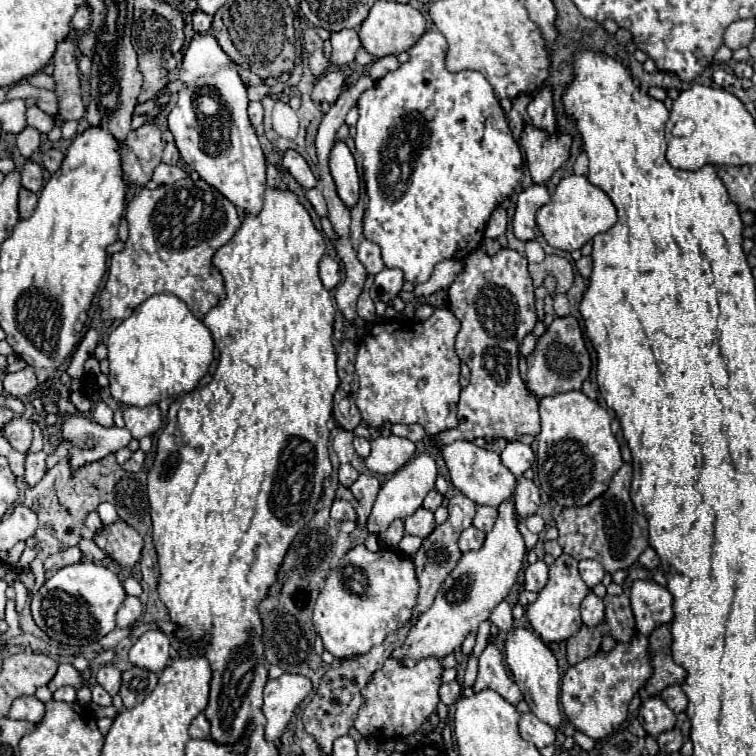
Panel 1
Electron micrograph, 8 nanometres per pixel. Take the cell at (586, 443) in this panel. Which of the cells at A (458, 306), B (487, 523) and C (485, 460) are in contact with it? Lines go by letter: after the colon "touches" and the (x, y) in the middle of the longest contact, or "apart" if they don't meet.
A: touches (539, 417)
B: apart
C: apart

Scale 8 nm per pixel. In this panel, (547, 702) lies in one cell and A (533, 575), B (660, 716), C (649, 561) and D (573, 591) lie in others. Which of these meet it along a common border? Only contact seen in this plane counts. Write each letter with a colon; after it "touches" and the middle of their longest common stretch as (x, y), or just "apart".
A: apart
B: apart
C: apart
D: touches (538, 635)

